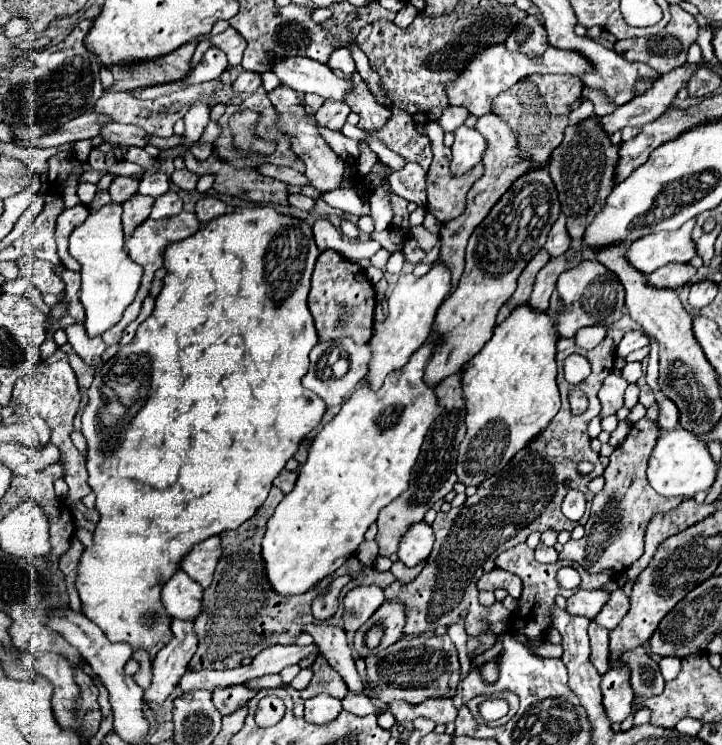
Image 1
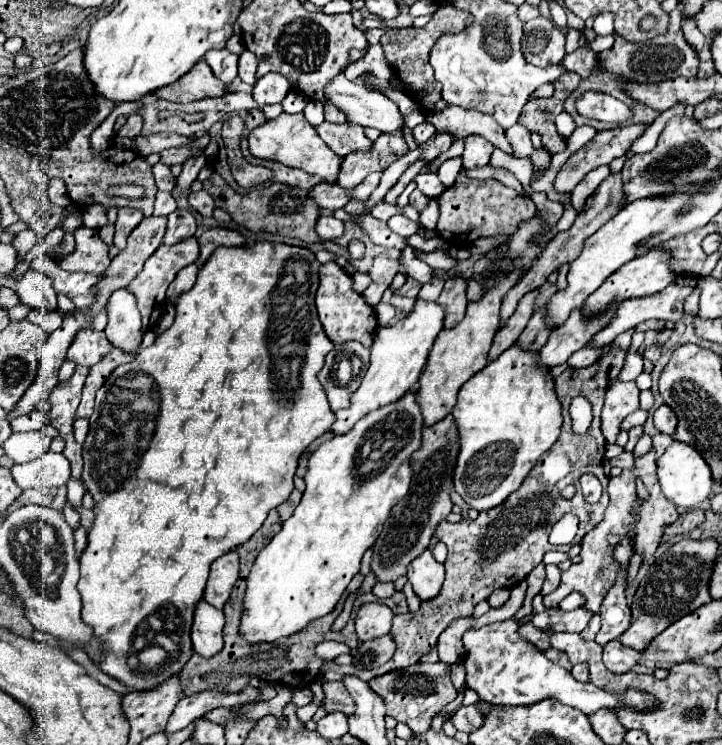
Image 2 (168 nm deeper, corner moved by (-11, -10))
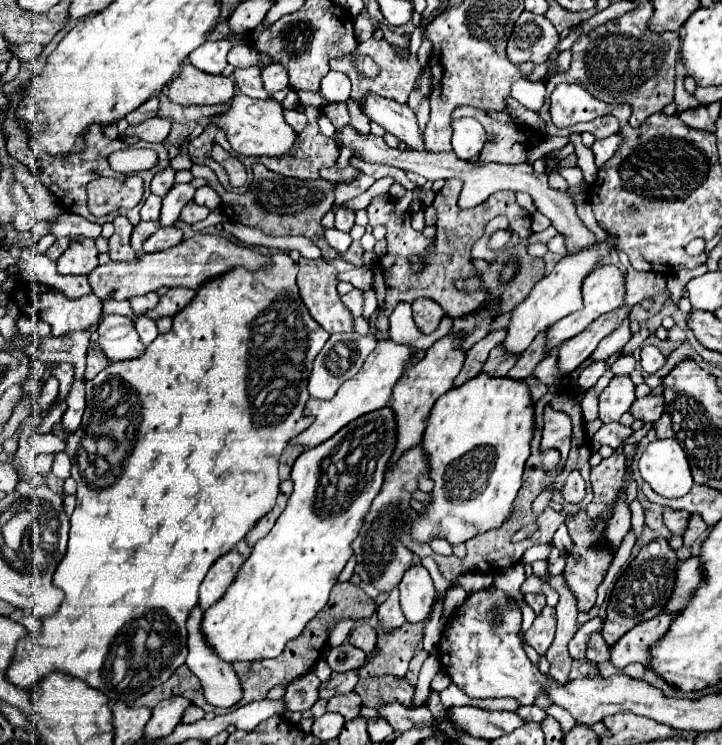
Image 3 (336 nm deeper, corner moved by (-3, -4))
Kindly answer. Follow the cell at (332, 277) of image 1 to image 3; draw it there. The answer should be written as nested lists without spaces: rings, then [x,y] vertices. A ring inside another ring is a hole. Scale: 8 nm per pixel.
[[[300,258],[300,272],[298,272],[298,288],[300,288],[300,296],[306,304],[306,308],[310,310],[312,318],[330,334],[336,334],[336,332],[354,332],[354,318],[350,314],[350,310],[344,306],[338,290],[336,290],[336,284],[338,284],[338,272],[336,268],[326,262],[324,258],[318,258],[318,260],[306,260],[306,258]]]

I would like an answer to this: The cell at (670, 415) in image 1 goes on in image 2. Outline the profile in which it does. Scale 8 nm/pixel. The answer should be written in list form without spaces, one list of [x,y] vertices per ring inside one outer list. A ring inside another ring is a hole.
[[[662,404],[662,406],[654,412],[654,426],[656,426],[662,434],[672,436],[674,428],[676,428],[676,416],[674,416],[674,412],[672,412],[666,404]]]

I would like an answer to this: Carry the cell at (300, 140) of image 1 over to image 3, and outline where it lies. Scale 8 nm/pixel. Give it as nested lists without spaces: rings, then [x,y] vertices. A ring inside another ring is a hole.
[[[236,94],[228,112],[224,112],[220,118],[212,118],[218,128],[222,128],[228,136],[228,142],[232,144],[236,154],[242,156],[288,156],[290,150],[296,144],[296,130],[286,124],[284,120],[284,108],[282,104],[268,100],[252,100],[244,94]]]

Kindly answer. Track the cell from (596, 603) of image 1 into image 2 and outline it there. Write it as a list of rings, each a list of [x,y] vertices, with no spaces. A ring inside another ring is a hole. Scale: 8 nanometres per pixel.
[[[550,608],[542,614],[536,614],[532,618],[532,624],[552,636],[556,632],[582,632],[590,618],[592,614],[584,608],[576,608],[572,612],[566,612],[562,608]]]

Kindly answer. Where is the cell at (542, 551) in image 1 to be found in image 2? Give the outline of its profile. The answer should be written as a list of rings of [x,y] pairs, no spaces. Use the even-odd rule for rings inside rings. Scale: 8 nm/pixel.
[[[548,564],[548,566],[546,566],[546,582],[544,582],[542,590],[540,590],[540,596],[546,596],[546,594],[550,594],[552,590],[556,590],[558,582],[560,582],[560,568],[554,566],[554,564]]]

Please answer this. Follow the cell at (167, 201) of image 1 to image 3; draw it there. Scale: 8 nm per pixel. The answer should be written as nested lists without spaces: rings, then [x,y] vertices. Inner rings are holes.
[[[160,226],[160,230],[154,232],[146,240],[142,252],[158,252],[158,250],[170,248],[170,246],[178,244],[182,238],[184,238],[184,232],[178,226]]]

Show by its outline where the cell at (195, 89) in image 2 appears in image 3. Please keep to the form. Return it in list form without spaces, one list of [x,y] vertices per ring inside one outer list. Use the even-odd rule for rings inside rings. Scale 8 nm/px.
[[[186,62],[164,92],[176,104],[220,104],[234,96],[234,82],[226,76],[204,74],[192,62]]]

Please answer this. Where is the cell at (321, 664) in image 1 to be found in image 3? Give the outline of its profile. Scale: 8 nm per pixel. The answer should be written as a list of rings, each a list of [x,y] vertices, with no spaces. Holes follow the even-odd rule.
[[[356,692],[334,694],[334,696],[328,700],[328,706],[326,706],[326,710],[342,714],[346,720],[352,720],[354,716],[358,716],[360,708],[362,708],[362,700],[360,700],[360,696],[358,696]]]

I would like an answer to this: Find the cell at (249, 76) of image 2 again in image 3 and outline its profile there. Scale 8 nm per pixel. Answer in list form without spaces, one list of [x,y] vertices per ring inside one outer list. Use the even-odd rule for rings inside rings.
[[[256,66],[236,68],[234,80],[236,80],[236,86],[242,94],[246,94],[250,98],[268,98],[268,94],[264,92],[262,80],[260,80],[260,68],[256,68]]]

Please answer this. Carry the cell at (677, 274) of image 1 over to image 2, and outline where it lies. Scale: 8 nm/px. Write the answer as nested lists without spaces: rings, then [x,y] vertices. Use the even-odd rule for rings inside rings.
[[[678,284],[666,286],[660,294],[644,296],[644,298],[632,298],[628,302],[622,302],[608,326],[604,326],[594,338],[588,342],[592,348],[602,348],[614,342],[614,338],[626,330],[636,328],[640,322],[646,320],[666,320],[666,322],[678,322],[684,314],[682,306],[686,296],[692,292],[692,288],[682,288]]]

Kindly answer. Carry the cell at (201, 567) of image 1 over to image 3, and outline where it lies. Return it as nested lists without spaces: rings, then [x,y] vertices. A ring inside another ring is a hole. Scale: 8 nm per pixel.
[[[230,550],[228,554],[220,556],[212,564],[212,568],[208,570],[204,582],[200,584],[200,606],[204,610],[210,608],[212,604],[216,604],[224,596],[226,588],[234,580],[234,576],[236,576],[238,568],[242,566],[242,562],[244,562],[242,556],[236,550]]]

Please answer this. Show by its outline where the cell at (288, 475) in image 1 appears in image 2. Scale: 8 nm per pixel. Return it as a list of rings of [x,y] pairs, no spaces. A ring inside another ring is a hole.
[[[294,490],[294,492],[290,494],[290,498],[288,498],[284,504],[280,504],[280,506],[276,508],[276,510],[278,510],[278,514],[280,514],[280,520],[282,520],[282,522],[284,522],[284,520],[288,520],[288,518],[292,516],[292,512],[294,512],[294,508],[298,506],[300,498],[302,498],[302,492]]]

